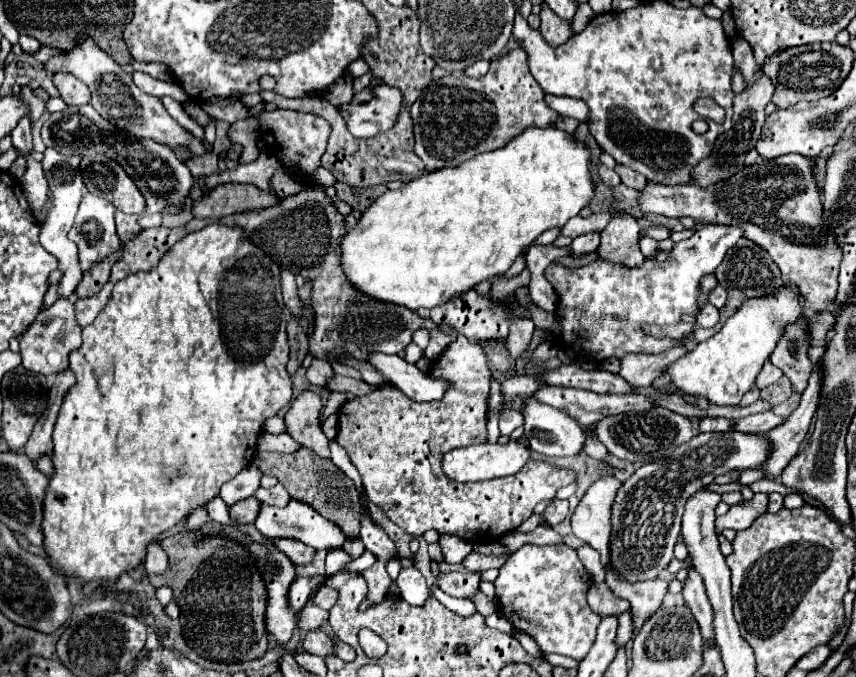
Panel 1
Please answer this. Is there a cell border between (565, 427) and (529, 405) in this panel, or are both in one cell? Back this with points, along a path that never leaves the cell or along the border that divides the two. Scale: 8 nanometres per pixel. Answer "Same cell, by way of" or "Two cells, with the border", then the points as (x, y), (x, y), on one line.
Same cell, by way of (548, 419)

